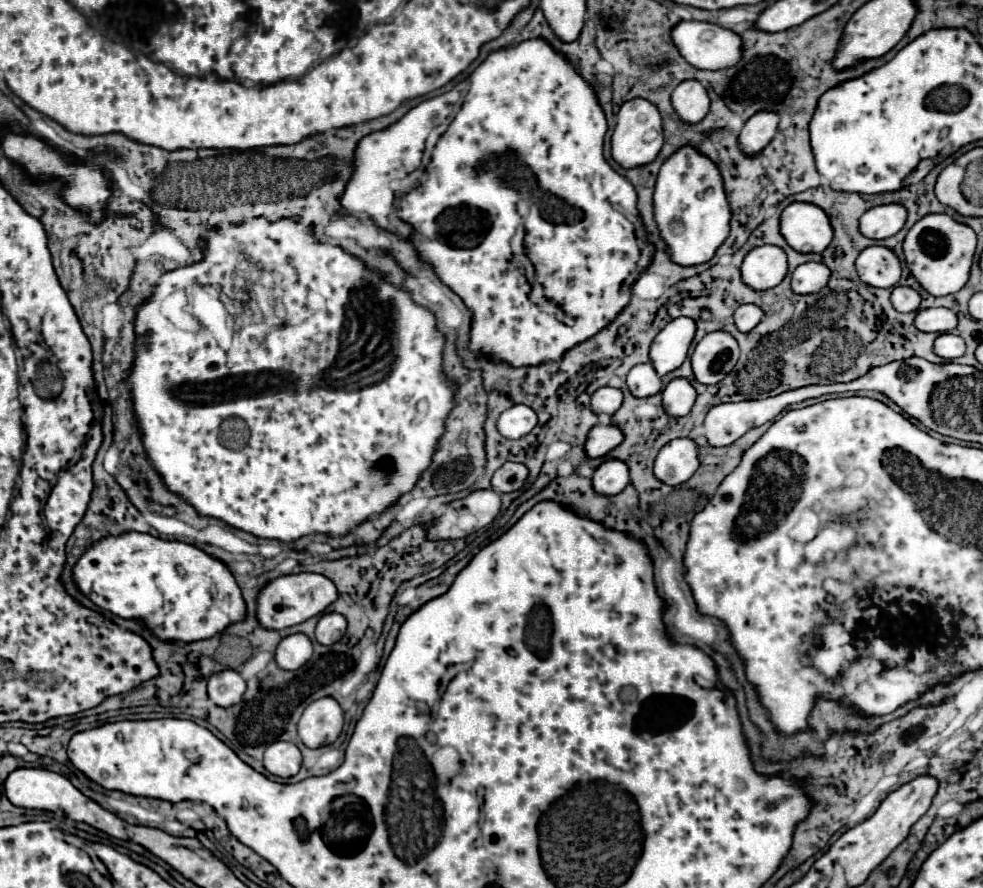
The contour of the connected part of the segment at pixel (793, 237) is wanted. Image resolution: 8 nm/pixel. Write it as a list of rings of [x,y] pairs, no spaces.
[[[793,202],[783,210],[781,234],[797,252],[821,252],[833,240],[827,214],[807,202]]]

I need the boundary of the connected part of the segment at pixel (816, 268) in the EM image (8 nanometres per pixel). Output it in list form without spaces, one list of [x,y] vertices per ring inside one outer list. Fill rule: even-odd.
[[[807,262],[795,268],[791,276],[791,290],[795,294],[815,294],[829,282],[831,270],[821,262]]]

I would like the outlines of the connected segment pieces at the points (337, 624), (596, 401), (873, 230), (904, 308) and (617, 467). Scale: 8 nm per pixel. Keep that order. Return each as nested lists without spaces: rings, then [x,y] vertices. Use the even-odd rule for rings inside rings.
[[[323,614],[317,628],[315,628],[315,638],[319,644],[335,644],[343,638],[347,630],[347,620],[341,614]]]
[[[599,388],[591,396],[591,410],[595,414],[609,414],[613,416],[623,402],[623,394],[617,388]]]
[[[901,204],[875,206],[859,218],[859,230],[861,234],[865,234],[865,238],[871,240],[889,238],[895,236],[905,226],[905,218],[907,210]]]
[[[895,286],[891,292],[891,304],[897,312],[915,312],[919,308],[921,296],[913,288],[907,286]]]
[[[621,460],[603,462],[593,474],[593,490],[603,496],[615,496],[629,484],[629,468]]]

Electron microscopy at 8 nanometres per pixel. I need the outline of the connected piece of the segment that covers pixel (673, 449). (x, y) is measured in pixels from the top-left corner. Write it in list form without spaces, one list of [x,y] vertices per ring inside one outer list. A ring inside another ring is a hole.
[[[677,438],[659,450],[653,464],[653,474],[669,486],[679,486],[687,482],[697,468],[699,460],[695,442],[689,438]]]

